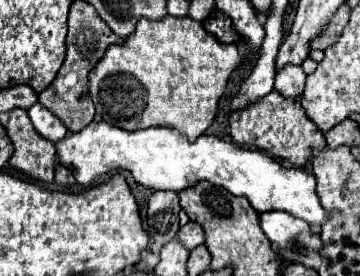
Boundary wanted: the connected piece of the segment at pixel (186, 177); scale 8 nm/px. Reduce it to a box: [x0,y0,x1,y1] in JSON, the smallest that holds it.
[57,121,331,253]

